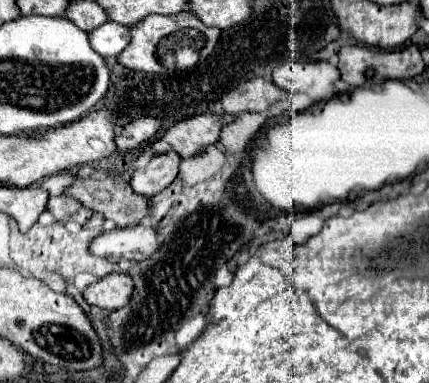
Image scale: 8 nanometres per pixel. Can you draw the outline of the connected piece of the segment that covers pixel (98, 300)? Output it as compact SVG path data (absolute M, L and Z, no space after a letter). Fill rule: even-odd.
M110 274L100 278L96 284L88 286L84 292L84 298L88 304L116 310L124 308L128 300L132 300L132 278L126 274Z

